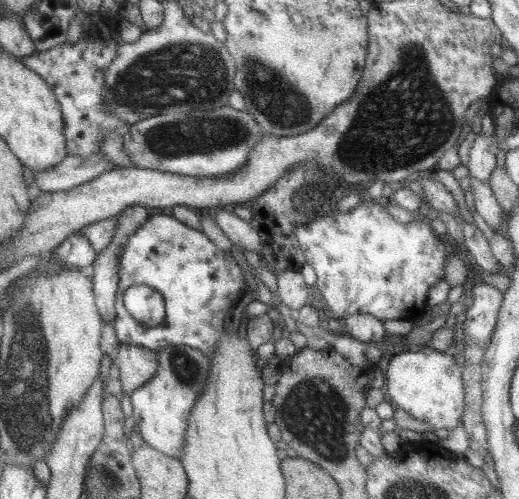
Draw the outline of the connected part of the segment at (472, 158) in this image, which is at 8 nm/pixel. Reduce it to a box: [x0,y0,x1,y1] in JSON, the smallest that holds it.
[466,134,499,183]

